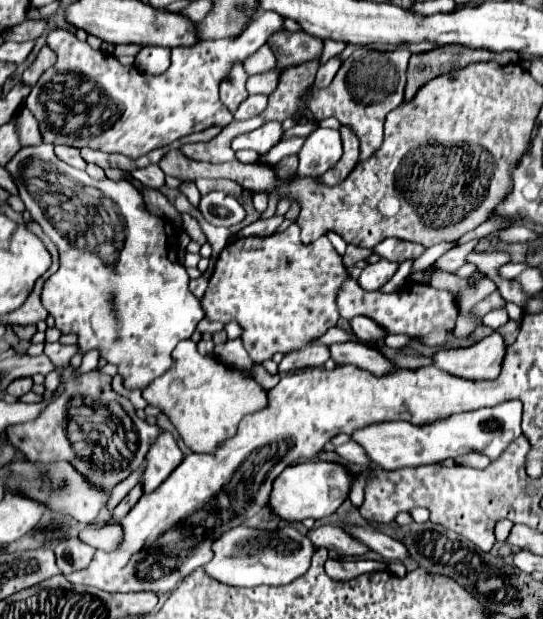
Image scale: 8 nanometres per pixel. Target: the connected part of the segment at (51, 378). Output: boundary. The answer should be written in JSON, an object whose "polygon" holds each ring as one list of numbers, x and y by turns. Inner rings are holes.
{"polygon":[[52,371,52,373,48,373,46,375,46,379,44,379,44,395,42,395,42,401,48,401,52,395,54,395,54,391,58,389,58,381,60,377,58,377,58,371]]}

